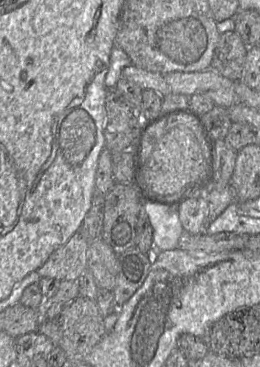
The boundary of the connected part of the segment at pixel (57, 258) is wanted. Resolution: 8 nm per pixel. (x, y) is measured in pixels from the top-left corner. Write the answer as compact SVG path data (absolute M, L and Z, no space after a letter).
M79 232L56 249L37 270L41 278L74 281L87 269L89 243Z

